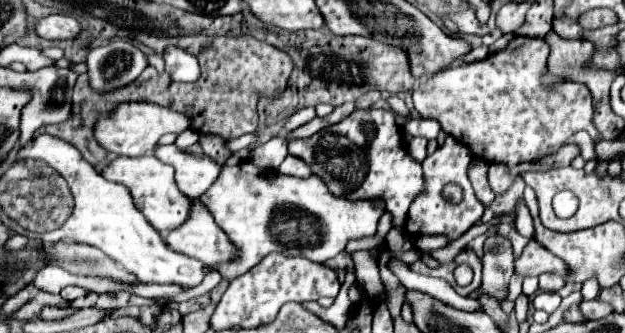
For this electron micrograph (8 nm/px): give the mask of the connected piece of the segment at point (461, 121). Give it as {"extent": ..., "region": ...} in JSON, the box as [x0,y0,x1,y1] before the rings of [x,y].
{"extent":[413,36,593,168],"region":[[[515,36],[505,50],[479,62],[447,68],[445,72],[437,72],[437,76],[419,78],[413,88],[415,110],[423,118],[435,118],[447,134],[465,142],[473,156],[479,156],[487,162],[505,162],[509,168],[519,162],[535,162],[557,152],[557,148],[561,148],[571,134],[579,130],[589,132],[593,128],[591,94],[583,84],[565,82],[549,90],[541,86],[541,76],[547,72],[547,56],[549,44],[543,38]]]}

